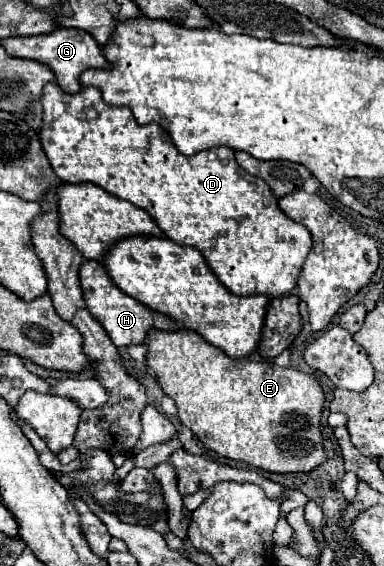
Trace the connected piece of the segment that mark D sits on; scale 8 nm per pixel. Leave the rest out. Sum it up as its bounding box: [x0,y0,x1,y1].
[40,82,312,298]

